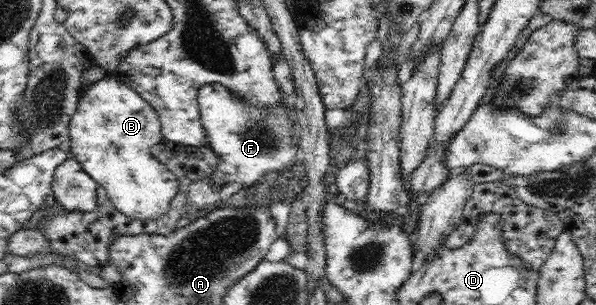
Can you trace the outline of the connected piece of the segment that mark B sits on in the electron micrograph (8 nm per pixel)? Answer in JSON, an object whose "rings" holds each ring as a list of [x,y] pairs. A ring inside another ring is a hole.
{"rings":[[[114,74],[96,80],[81,96],[69,125],[70,151],[94,182],[106,189],[107,197],[127,218],[149,220],[161,218],[178,192],[178,179],[162,162],[152,156],[151,148],[163,141],[157,111],[130,86]]]}

